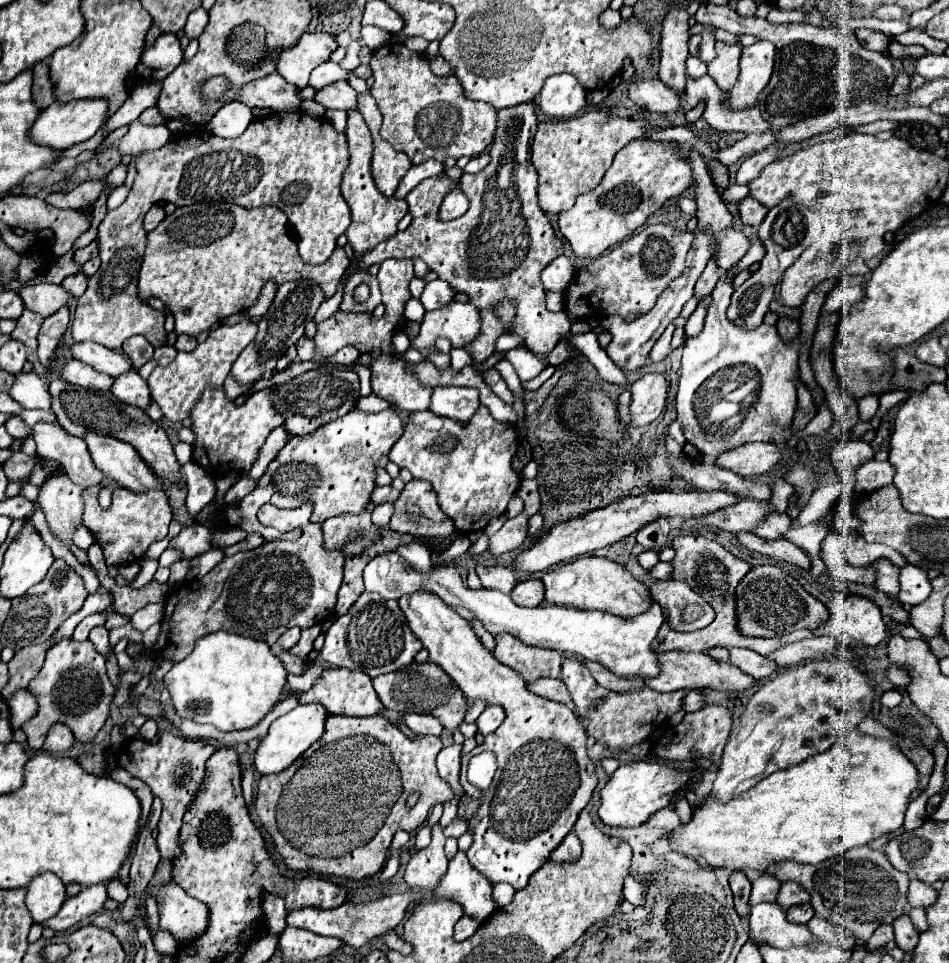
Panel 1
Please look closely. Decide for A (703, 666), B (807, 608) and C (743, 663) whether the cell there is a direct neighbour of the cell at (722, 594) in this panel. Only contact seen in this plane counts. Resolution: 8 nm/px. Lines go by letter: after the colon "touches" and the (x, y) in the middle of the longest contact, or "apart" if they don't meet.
A: touches (683, 651)
B: touches (757, 636)
C: touches (748, 649)

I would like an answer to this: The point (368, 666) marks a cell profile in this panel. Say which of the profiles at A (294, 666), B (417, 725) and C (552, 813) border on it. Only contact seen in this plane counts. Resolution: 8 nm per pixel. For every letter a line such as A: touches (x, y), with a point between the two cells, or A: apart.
A: apart
B: apart
C: touches (409, 625)

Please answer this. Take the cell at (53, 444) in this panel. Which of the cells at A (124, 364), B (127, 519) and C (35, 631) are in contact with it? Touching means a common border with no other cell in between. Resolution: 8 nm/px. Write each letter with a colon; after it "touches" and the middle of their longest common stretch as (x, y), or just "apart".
A: apart
B: touches (91, 486)
C: apart

